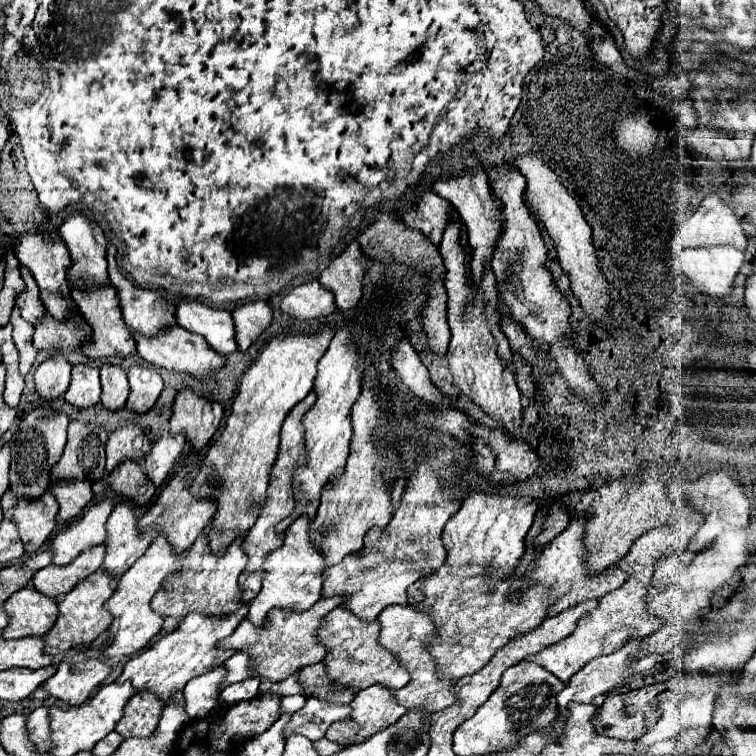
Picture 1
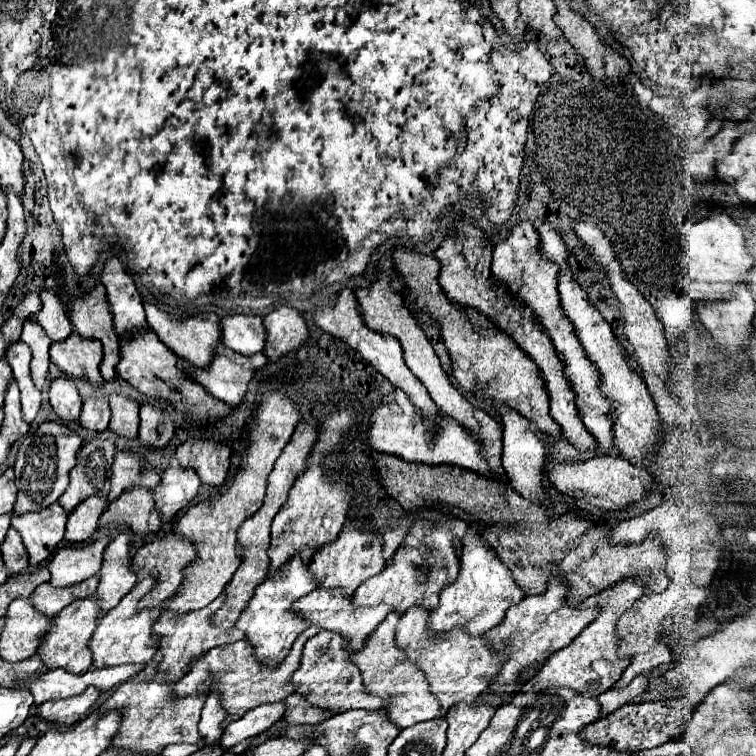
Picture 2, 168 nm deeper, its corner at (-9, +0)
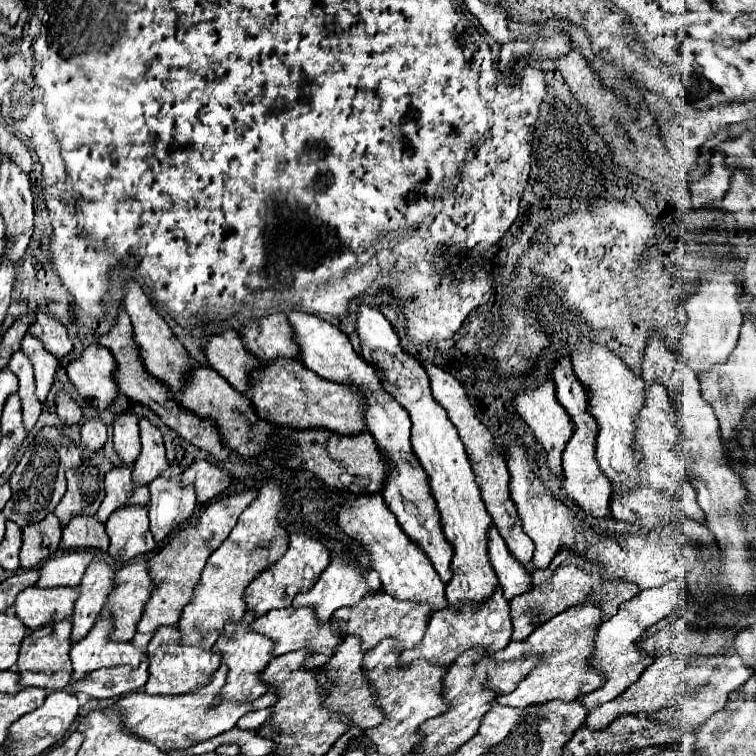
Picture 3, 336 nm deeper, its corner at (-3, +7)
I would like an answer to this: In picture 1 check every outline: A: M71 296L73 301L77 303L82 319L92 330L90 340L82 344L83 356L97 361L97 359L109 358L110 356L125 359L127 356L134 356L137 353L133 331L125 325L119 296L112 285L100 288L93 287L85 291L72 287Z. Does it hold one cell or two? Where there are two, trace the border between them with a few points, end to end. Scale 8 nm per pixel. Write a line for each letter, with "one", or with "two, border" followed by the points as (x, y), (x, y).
A: one

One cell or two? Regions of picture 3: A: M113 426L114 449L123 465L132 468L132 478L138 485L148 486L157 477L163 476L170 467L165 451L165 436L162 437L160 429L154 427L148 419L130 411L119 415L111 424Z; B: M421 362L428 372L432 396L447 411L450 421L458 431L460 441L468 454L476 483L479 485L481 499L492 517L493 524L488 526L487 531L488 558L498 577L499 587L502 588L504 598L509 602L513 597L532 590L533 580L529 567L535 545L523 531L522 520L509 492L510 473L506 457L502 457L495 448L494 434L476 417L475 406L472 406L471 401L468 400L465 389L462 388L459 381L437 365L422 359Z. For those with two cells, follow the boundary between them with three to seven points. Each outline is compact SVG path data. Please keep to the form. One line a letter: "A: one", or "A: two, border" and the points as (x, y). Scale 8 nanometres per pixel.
A: two, border (140, 416), (138, 418), (140, 452), (132, 468)
B: two, border (493, 523), (507, 550), (523, 565), (528, 567)

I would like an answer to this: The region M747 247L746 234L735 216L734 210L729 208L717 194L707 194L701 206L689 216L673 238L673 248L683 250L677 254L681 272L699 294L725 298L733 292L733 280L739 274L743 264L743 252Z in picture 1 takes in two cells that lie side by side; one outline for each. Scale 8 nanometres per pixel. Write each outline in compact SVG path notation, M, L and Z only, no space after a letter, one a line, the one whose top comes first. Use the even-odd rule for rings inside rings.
M707 194L705 200L701 202L701 206L695 210L695 214L689 216L681 224L681 228L677 230L677 234L673 238L673 248L675 250L685 250L718 245L728 245L729 247L735 247L737 250L745 250L747 238L734 210L729 208L717 194Z
M718 245L705 248L685 249L677 254L681 272L684 279L687 278L699 294L713 296L713 298L725 298L733 292L733 280L739 274L739 268L743 264L743 252L728 245Z

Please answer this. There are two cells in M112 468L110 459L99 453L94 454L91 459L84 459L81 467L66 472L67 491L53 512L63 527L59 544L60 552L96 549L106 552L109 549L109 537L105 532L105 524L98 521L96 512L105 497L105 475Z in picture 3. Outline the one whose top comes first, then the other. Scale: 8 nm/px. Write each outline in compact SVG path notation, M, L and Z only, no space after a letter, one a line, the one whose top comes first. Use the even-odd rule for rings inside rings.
M101 453L94 454L91 459L84 459L81 467L68 470L65 477L67 479L67 491L60 503L54 510L57 520L61 527L65 527L77 515L96 516L98 508L105 497L104 478L106 473L113 468L113 464L108 457Z
M77 515L62 528L60 552L66 550L109 549L109 537L105 532L105 524L96 516Z

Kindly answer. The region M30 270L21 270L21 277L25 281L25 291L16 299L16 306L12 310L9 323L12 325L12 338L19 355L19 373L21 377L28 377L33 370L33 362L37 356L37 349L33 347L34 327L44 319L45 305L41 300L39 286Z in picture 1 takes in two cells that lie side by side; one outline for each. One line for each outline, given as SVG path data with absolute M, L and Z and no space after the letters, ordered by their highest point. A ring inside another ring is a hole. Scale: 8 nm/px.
M21 270L20 274L23 277L23 281L25 281L26 288L16 299L16 305L19 307L21 319L36 327L36 324L40 323L41 319L44 319L47 310L41 300L37 281L35 281L33 273L29 271Z
M14 306L9 323L12 325L12 338L19 355L19 373L21 377L28 377L28 373L33 370L33 362L37 356L37 349L33 347L33 334L35 332L32 324L21 319L19 307Z

